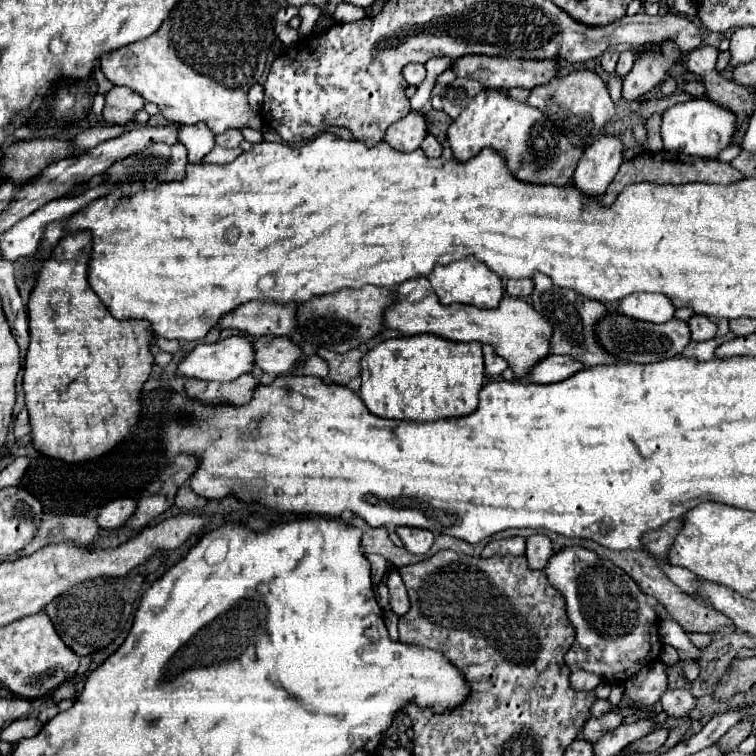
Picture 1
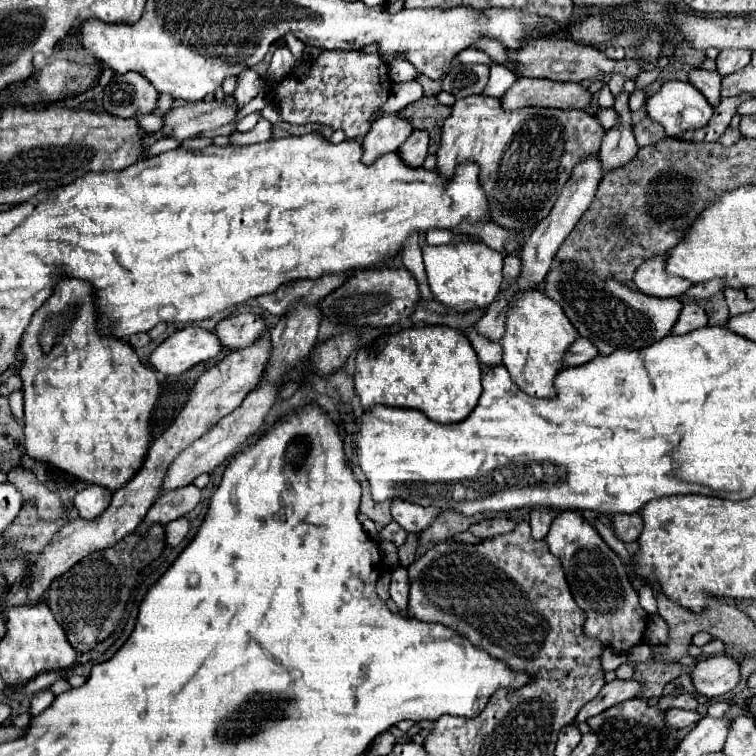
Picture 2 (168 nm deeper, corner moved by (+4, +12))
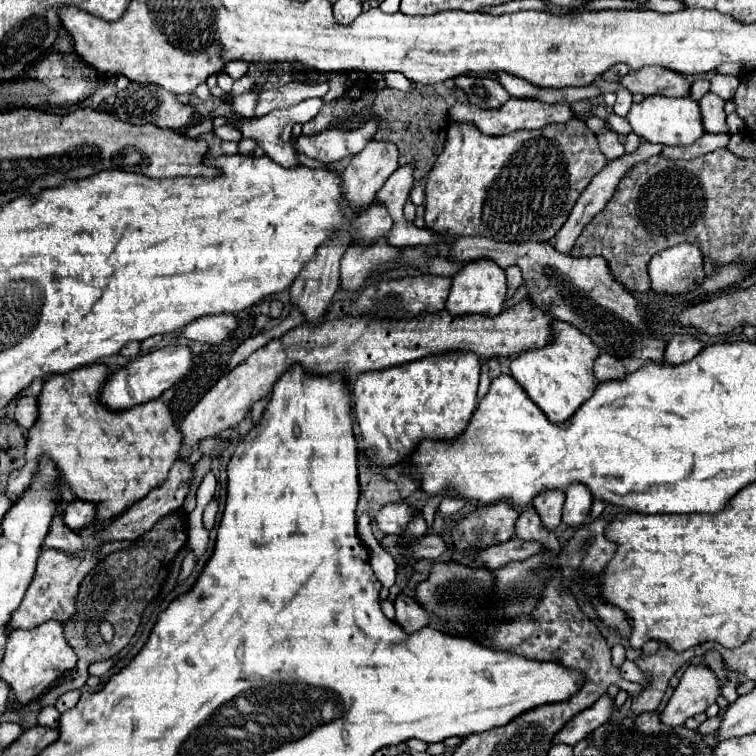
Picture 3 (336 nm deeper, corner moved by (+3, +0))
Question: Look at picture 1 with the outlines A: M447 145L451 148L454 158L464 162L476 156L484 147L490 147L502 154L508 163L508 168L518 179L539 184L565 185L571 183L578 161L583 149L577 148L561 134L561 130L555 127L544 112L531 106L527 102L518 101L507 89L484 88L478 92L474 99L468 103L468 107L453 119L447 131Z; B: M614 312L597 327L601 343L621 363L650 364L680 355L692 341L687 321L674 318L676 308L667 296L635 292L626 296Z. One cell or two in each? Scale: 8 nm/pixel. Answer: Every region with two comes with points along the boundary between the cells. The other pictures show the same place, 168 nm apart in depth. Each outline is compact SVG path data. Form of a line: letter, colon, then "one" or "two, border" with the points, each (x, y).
A: one
B: two, border (614, 312), (625, 315), (628, 318), (651, 322), (665, 322), (672, 316)

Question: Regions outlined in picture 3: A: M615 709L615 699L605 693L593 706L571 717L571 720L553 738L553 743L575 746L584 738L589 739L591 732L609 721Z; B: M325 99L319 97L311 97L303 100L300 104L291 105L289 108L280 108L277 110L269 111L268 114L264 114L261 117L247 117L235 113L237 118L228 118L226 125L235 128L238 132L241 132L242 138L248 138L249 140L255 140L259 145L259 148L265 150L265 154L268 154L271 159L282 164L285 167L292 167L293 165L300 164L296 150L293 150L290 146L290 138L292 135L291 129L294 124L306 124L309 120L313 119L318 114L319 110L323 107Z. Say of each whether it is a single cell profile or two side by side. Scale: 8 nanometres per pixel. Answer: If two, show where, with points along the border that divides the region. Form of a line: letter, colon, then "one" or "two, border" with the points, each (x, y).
A: one
B: one

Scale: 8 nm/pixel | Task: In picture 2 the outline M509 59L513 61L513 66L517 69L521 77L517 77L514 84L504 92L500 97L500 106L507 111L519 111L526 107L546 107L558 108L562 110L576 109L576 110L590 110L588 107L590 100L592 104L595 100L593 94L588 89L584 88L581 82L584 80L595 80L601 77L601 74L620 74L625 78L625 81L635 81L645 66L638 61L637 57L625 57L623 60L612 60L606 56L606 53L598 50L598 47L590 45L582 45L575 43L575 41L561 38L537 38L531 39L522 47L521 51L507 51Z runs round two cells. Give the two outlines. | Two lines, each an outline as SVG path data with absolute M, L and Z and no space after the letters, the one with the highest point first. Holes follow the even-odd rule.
M537 38L531 39L522 47L521 51L507 51L509 59L521 76L556 81L558 83L581 83L584 80L595 80L601 74L620 74L625 81L635 81L645 66L637 57L625 57L623 60L612 60L606 53L598 50L598 47L582 45L575 41L561 38Z
M517 77L514 84L500 97L500 106L507 111L526 107L590 110L593 94L580 83L558 83L539 78Z

